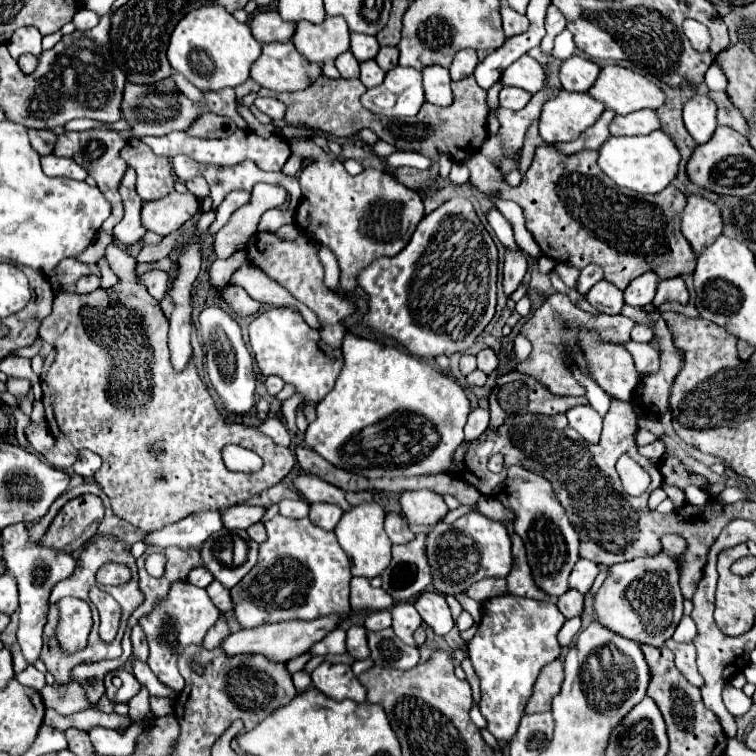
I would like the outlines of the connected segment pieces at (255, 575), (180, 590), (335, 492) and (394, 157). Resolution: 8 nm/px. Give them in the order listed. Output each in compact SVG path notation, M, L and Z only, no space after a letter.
M275 516L265 522L267 540L259 544L259 558L251 572L231 588L233 612L241 628L255 628L261 624L287 622L287 620L315 620L321 616L339 616L343 622L349 616L349 558L337 544L333 532L325 532L309 522L309 518L293 520L285 516Z
M175 580L169 588L167 598L163 598L153 612L139 618L139 626L145 632L147 644L149 644L149 668L155 672L155 676L173 688L175 692L181 692L185 686L185 680L177 668L177 660L183 654L187 646L203 646L205 632L217 622L221 612L213 606L213 602L207 598L207 592L197 586L189 586L185 580Z
M301 474L295 478L295 486L311 504L313 502L327 502L327 504L337 504L339 508L343 508L343 512L351 510L351 504L345 500L345 492L339 490L337 486L323 482L321 478Z
M413 151L394 152L385 158L385 162L390 168L408 166L425 170L431 166L431 161L428 158Z

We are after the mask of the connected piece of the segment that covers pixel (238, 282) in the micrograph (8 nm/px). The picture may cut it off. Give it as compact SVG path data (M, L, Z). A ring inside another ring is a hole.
M251 262L245 264L245 266L241 266L241 268L233 274L231 280L229 280L229 284L235 284L235 286L245 288L247 294L249 294L253 300L257 300L257 302L263 304L263 308L295 306L295 308L303 314L303 318L305 318L305 322L307 322L309 326L313 326L313 328L317 330L321 326L321 323L317 320L317 316L315 316L307 306L303 306L301 302L293 300L293 296L291 296L283 286L279 286L275 280L271 280L261 268L257 268L257 266L251 264Z

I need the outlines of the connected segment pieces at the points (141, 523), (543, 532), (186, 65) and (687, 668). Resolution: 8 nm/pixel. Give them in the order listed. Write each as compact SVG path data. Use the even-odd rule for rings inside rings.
M111 244L105 258L111 266L115 266L119 284L109 290L95 290L87 296L65 290L55 294L53 312L41 322L39 328L39 336L57 350L57 358L41 384L47 426L55 438L55 446L45 452L47 462L65 470L73 466L77 452L83 448L99 454L103 464L95 472L95 482L109 496L115 516L145 532L177 522L189 514L243 504L261 490L281 482L295 464L289 448L277 446L271 438L259 434L255 428L225 420L201 382L193 362L189 362L185 372L175 374L167 350L169 322L159 302L137 280L133 256ZM157 438L165 440L165 452L159 458L147 452L147 444ZM225 444L239 444L257 452L263 458L263 468L257 474L227 472L221 460L221 448Z
M521 466L507 468L507 478L495 488L493 494L495 500L499 500L507 510L515 514L513 528L515 534L521 536L531 568L533 582L539 590L543 590L549 596L561 596L569 590L567 578L579 560L579 536L575 528L569 524L567 514L559 500L553 494L551 482L543 480L531 470L525 470Z
M201 6L187 12L175 26L167 48L171 68L203 92L219 92L243 84L259 54L261 44L253 38L249 26L237 22L223 6Z
M667 640L665 646L675 654L675 666L679 668L681 674L685 674L685 678L693 684L693 686L701 686L703 678L699 678L697 672L697 664L695 664L695 646L693 644L677 644L675 640Z

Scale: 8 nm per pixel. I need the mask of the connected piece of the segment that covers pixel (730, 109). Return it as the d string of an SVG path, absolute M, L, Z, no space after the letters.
M709 92L709 96L717 102L717 124L719 126L729 126L733 130L737 130L739 134L743 134L745 138L749 138L749 128L745 118L735 110L735 106L731 106L729 98L725 92Z

